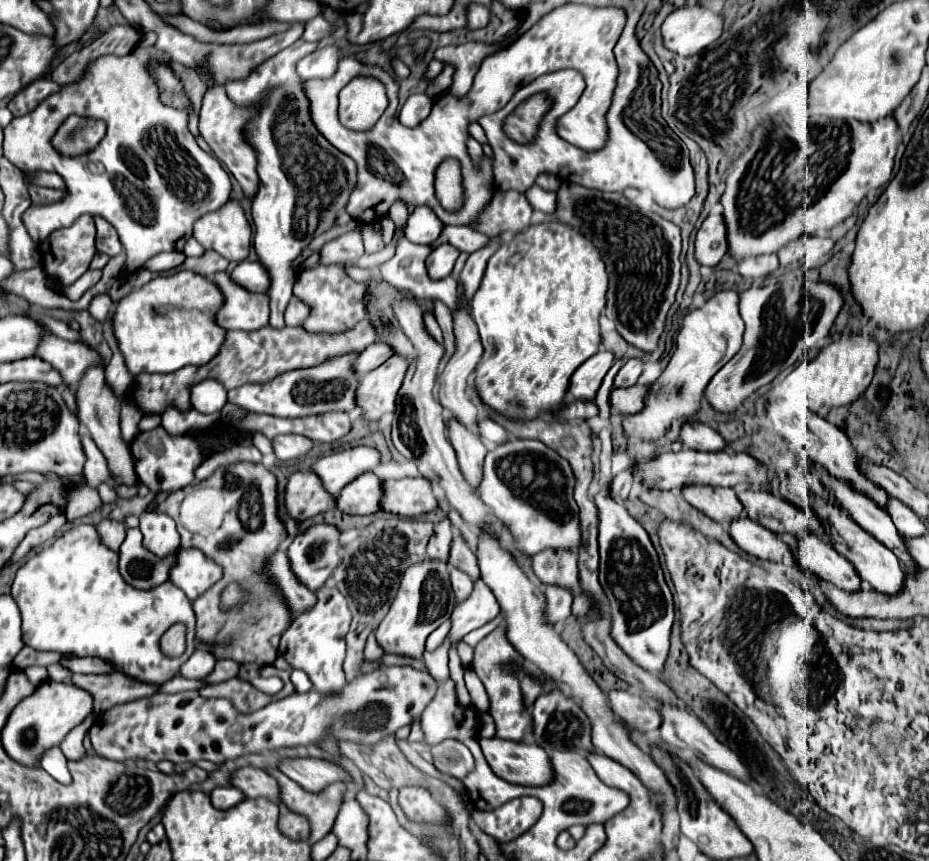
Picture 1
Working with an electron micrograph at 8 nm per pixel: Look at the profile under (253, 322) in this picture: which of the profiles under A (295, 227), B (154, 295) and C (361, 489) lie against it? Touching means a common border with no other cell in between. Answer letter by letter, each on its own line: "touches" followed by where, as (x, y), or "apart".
A: touches (269, 307)
B: touches (219, 307)
C: apart

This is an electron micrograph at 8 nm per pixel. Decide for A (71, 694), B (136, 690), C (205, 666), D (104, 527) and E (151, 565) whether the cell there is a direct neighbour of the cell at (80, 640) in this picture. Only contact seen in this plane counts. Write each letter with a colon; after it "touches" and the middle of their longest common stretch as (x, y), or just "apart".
A: apart
B: touches (136, 678)
C: touches (185, 661)
D: touches (103, 541)
E: touches (129, 583)

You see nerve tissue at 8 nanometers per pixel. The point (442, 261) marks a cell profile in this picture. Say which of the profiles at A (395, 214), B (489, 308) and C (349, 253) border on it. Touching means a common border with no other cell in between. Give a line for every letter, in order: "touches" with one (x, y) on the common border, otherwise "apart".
A: apart
B: apart
C: apart

